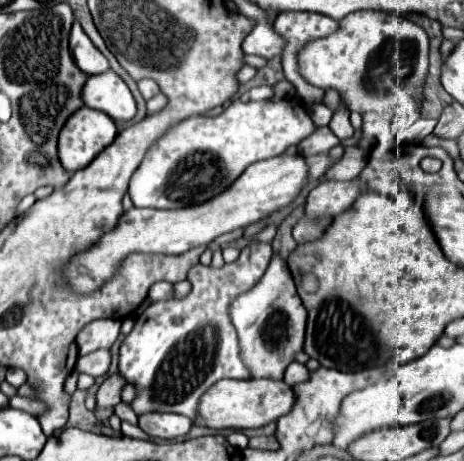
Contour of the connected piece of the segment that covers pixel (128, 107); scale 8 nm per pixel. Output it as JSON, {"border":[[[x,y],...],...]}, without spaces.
{"border":[[[115,71],[89,77],[83,87],[83,101],[87,107],[111,115],[113,121],[131,121],[137,113],[129,87]]]}

